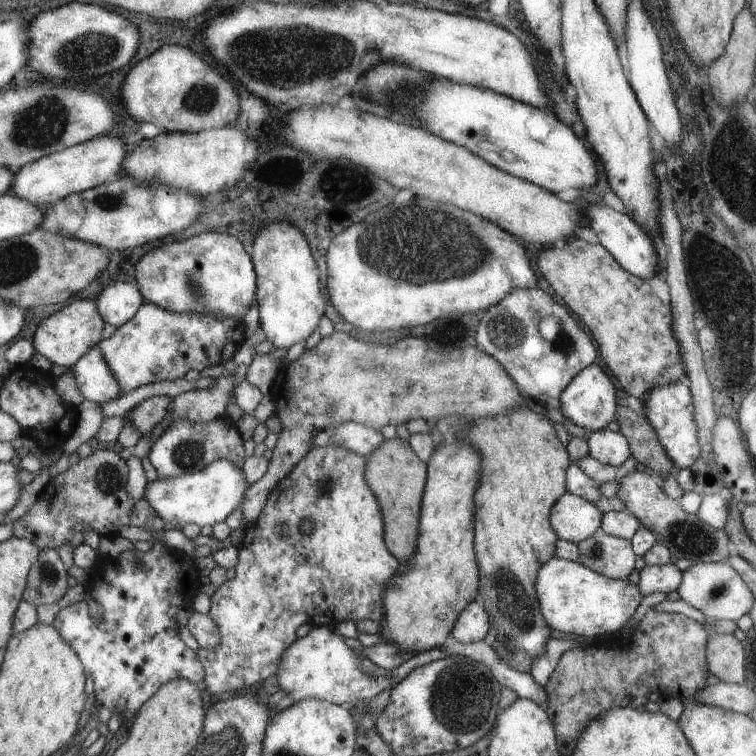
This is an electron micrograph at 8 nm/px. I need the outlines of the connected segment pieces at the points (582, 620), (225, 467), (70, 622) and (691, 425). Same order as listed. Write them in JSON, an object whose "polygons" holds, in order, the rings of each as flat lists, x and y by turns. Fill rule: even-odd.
{"polygons":[[[551,557,540,566,536,574,536,597,539,600,540,613,548,627,559,630,564,635,583,637,589,640,591,636,609,635,618,632,633,614,643,594,637,585,627,583,627,580,610,579,577,561,568,561,559,557]],[[219,459,191,474,156,477,147,483,142,498,147,500,163,522,170,522,175,528,180,529,184,524,212,526,223,521,236,506,240,506,248,486,240,468,231,460]],[[155,539,149,542,149,550,142,552,137,549,120,552,116,556,106,555,101,560,101,578,90,588,90,596,95,600,103,613,101,622,95,622,89,612,89,604,82,600,60,609,53,625,60,630,65,642,68,642,84,662,85,674,94,682,95,698,109,709,112,715,120,715,121,728,126,728,140,706,166,682,184,678,189,682,201,682,205,677,203,664,196,651,189,650,177,636,175,612,181,606,183,598,193,596,193,592,181,592,189,582,181,578,173,578,173,572,183,568,181,558,175,554,171,562,171,548],[140,561,142,569,136,567]],[[677,379,670,383,653,385,648,390,647,396,642,400,647,422,653,427,659,442,662,444,665,454,671,459,673,466,680,469,687,469,696,461,700,454,699,428,694,418,694,406,692,395,687,383]]]}

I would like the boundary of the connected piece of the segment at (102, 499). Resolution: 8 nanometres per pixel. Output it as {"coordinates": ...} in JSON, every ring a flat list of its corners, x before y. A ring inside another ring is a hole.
{"coordinates":[[97,449,77,464,71,465,64,473,58,474,53,480,50,480,37,502,15,522,14,534,32,540,41,549,57,550,67,542,70,542,74,549,83,544,85,542,85,536,83,536,85,526,89,526,88,528,99,534,100,537,116,535,121,527,128,525,129,510,135,502,127,494,125,486,127,475,127,463,123,462,113,450]]}

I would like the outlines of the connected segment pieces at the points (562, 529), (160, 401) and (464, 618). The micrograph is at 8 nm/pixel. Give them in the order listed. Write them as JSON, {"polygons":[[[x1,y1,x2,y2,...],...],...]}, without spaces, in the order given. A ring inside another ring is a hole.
{"polygons":[[[565,491,551,508,550,524,559,539,577,544,596,532,602,516,592,503]],[[155,395,139,401,129,412,131,425,140,433,148,433,165,416,165,408,171,397]],[[475,599,465,606,463,612,456,618,452,626,451,638,460,643,474,643,483,639,488,628,487,614]]]}

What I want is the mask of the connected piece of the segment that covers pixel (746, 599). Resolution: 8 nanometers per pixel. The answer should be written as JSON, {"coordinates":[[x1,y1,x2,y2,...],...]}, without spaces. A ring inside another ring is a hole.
{"coordinates":[[721,560,692,564,681,573,680,583,676,591,681,600,684,600,689,606,693,606,695,610,702,612,707,619,716,621,735,622,740,616,748,612,754,600,754,596,740,579,737,571]]}

